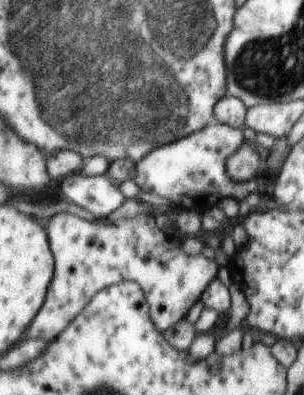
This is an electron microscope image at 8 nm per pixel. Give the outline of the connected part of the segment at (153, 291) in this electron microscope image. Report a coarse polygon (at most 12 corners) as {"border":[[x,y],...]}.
{"border":[[60,212],[55,275],[23,340],[56,340],[93,296],[141,284],[168,331],[216,280],[168,215]]}

